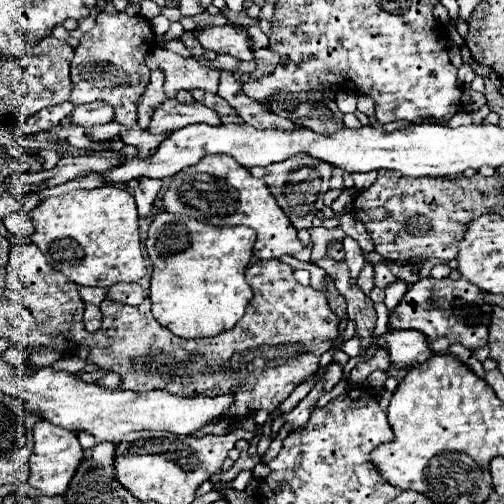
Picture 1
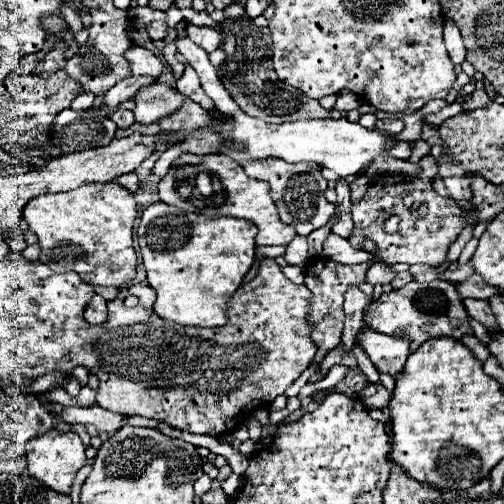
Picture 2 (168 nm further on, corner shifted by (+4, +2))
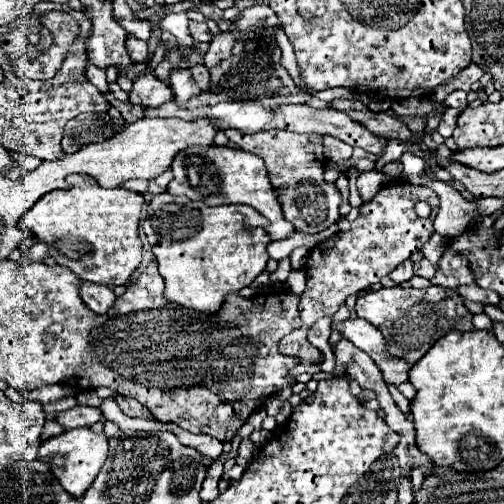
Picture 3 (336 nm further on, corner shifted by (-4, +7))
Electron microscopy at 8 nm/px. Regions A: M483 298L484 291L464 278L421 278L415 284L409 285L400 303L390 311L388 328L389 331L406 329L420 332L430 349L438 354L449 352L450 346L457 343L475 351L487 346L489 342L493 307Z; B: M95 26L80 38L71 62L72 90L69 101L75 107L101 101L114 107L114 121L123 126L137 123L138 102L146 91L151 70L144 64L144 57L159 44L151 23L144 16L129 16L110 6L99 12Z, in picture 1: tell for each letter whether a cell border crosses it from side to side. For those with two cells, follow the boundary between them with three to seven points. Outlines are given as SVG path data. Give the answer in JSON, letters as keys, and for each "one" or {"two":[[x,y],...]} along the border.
{"A":"one","B":"one"}

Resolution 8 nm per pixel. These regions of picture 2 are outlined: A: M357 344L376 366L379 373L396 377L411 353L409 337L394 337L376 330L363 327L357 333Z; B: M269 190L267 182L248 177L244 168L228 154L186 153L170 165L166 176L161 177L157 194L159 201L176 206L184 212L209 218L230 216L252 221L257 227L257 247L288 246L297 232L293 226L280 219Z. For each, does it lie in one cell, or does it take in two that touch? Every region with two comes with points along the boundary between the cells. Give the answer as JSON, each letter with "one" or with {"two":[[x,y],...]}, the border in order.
{"A":"one","B":"one"}

